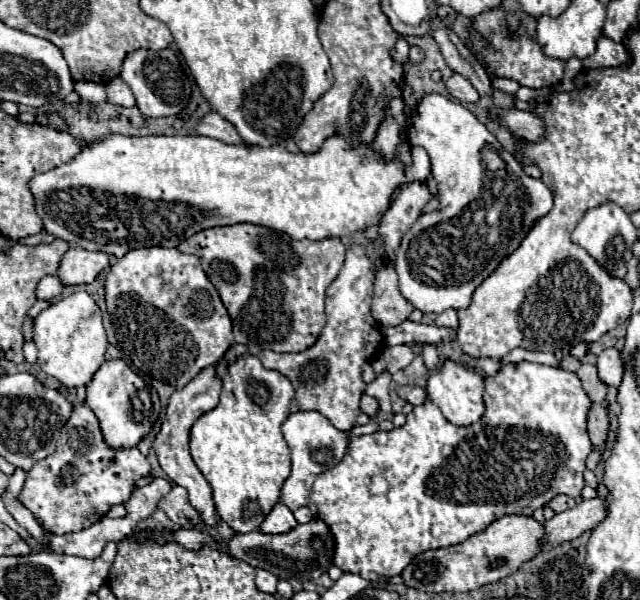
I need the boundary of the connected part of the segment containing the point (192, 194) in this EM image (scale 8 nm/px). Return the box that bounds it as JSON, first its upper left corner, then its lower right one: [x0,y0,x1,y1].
[29,135,431,257]

